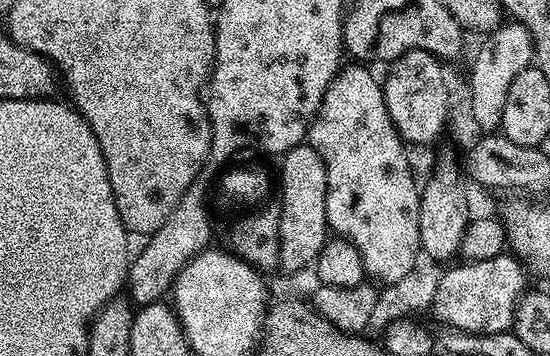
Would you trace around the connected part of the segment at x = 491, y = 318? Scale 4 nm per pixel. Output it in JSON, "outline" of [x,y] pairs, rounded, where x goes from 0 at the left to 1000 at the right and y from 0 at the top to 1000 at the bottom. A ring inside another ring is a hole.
{"outline":[[[931,716],[875,733],[844,733],[835,742],[824,742],[815,750],[824,756],[809,753],[802,764],[795,826],[789,829],[784,860],[809,902],[809,916],[855,935],[929,927],[931,899],[938,890],[938,854],[956,820],[953,798],[958,795],[962,770],[955,747]]]}

